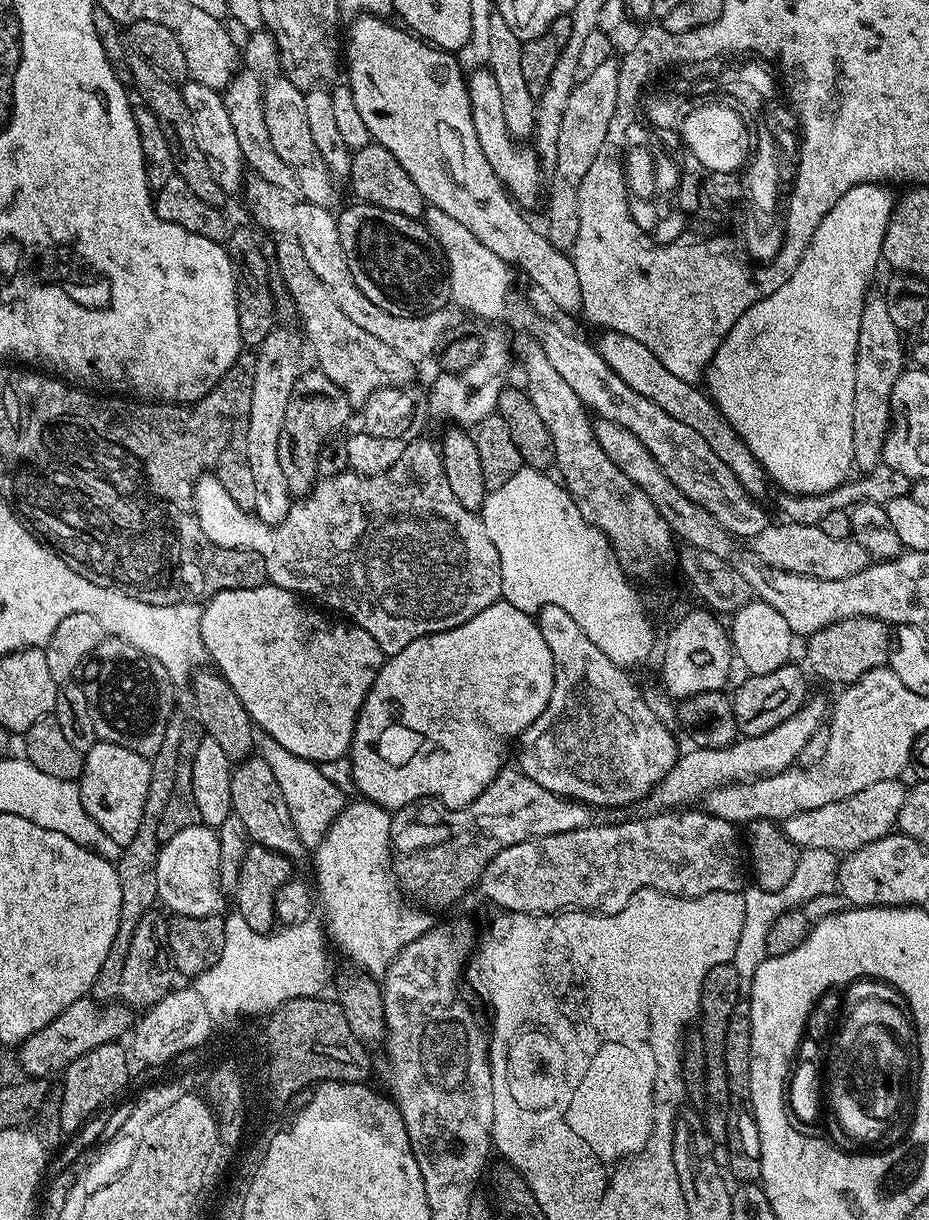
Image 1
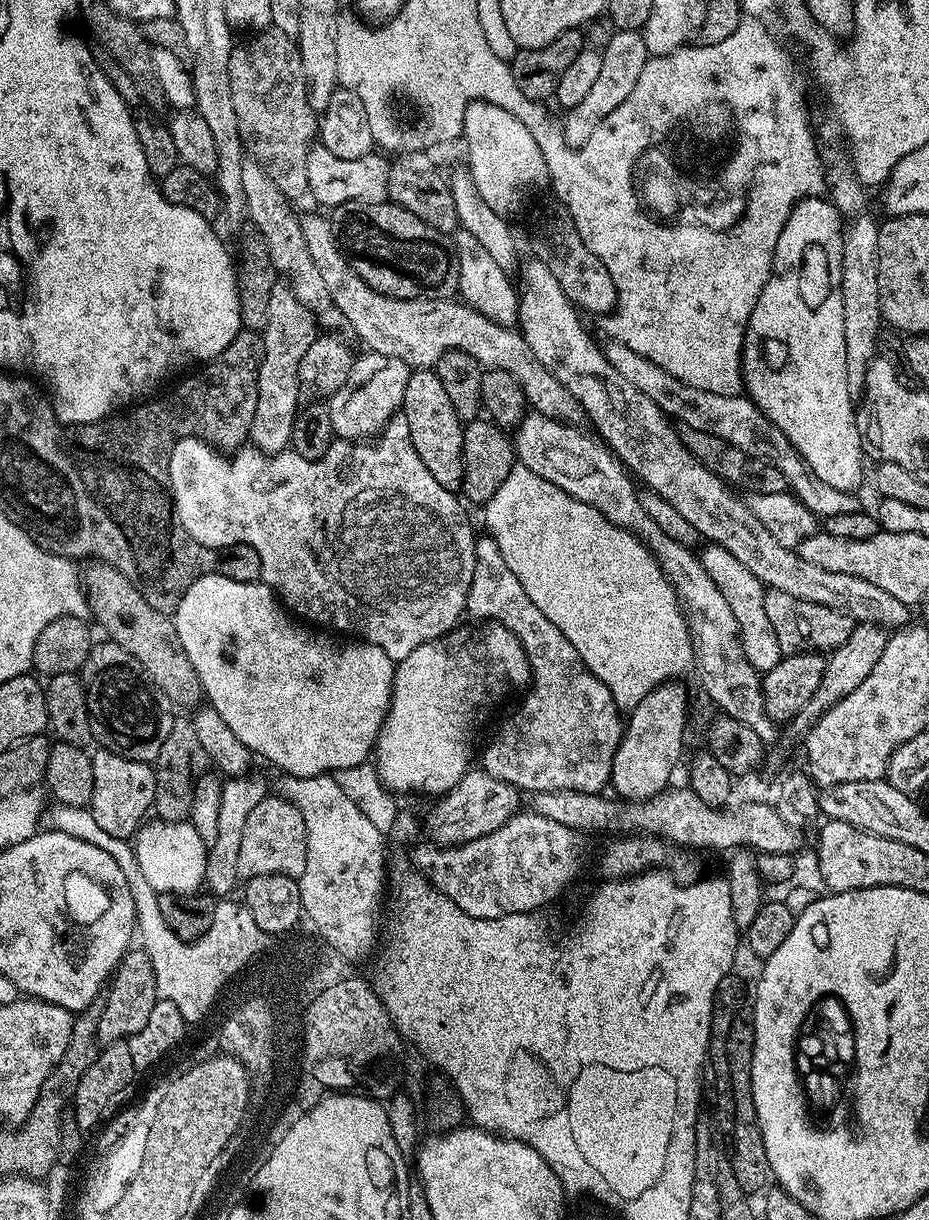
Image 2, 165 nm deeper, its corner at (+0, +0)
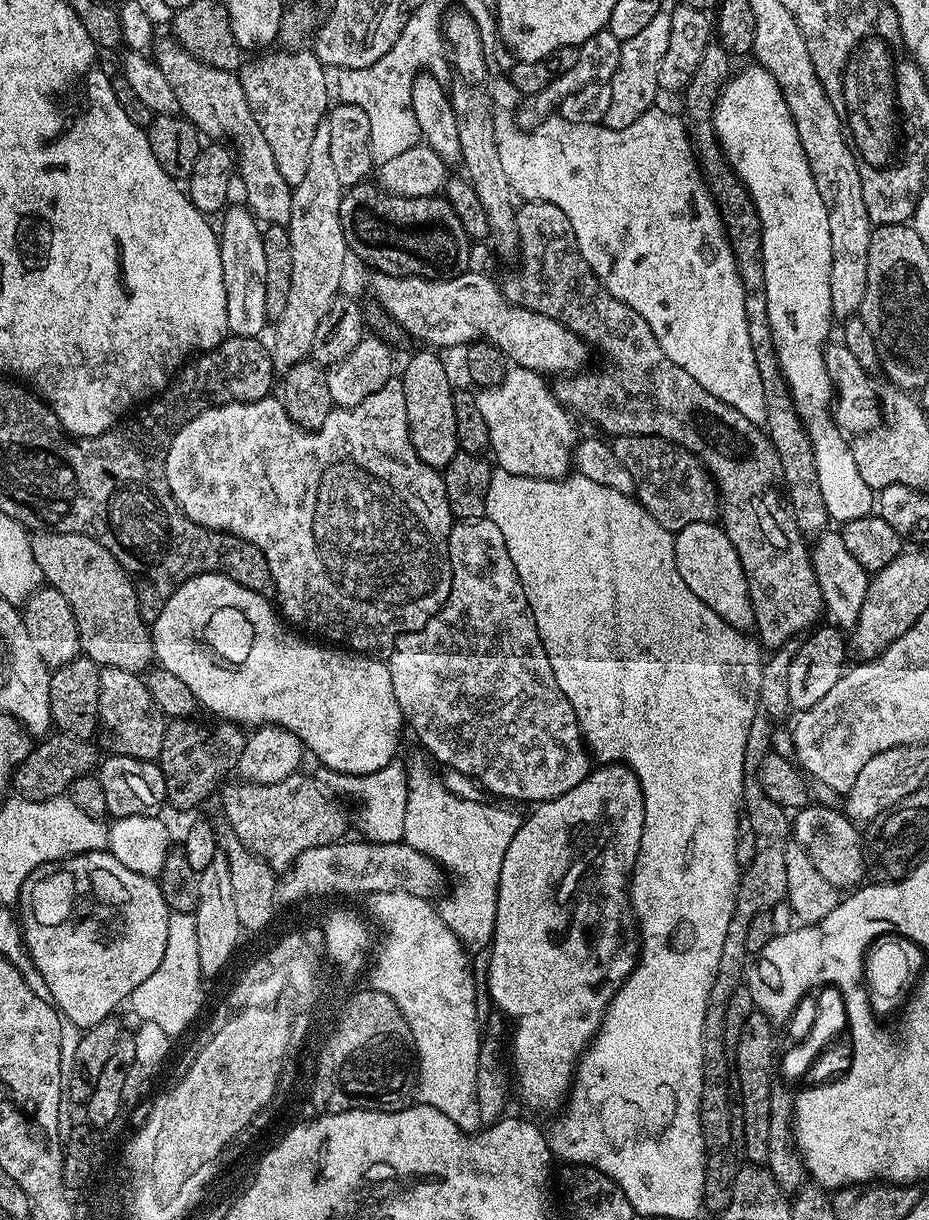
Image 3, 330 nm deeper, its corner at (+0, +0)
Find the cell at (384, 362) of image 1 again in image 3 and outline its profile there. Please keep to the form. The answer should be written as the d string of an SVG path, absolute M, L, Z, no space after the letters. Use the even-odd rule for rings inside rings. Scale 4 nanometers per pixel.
M167 39L155 45L154 59L166 82L170 82L170 90L174 90L177 109L184 119L196 127L197 132L208 138L223 138L234 149L238 180L244 183L244 196L248 199L246 207L257 221L265 225L287 226L290 222L293 185L288 184L282 174L278 174L274 153L262 135L262 126L254 122L254 114L246 102L239 75L218 70L190 54L175 39Z

